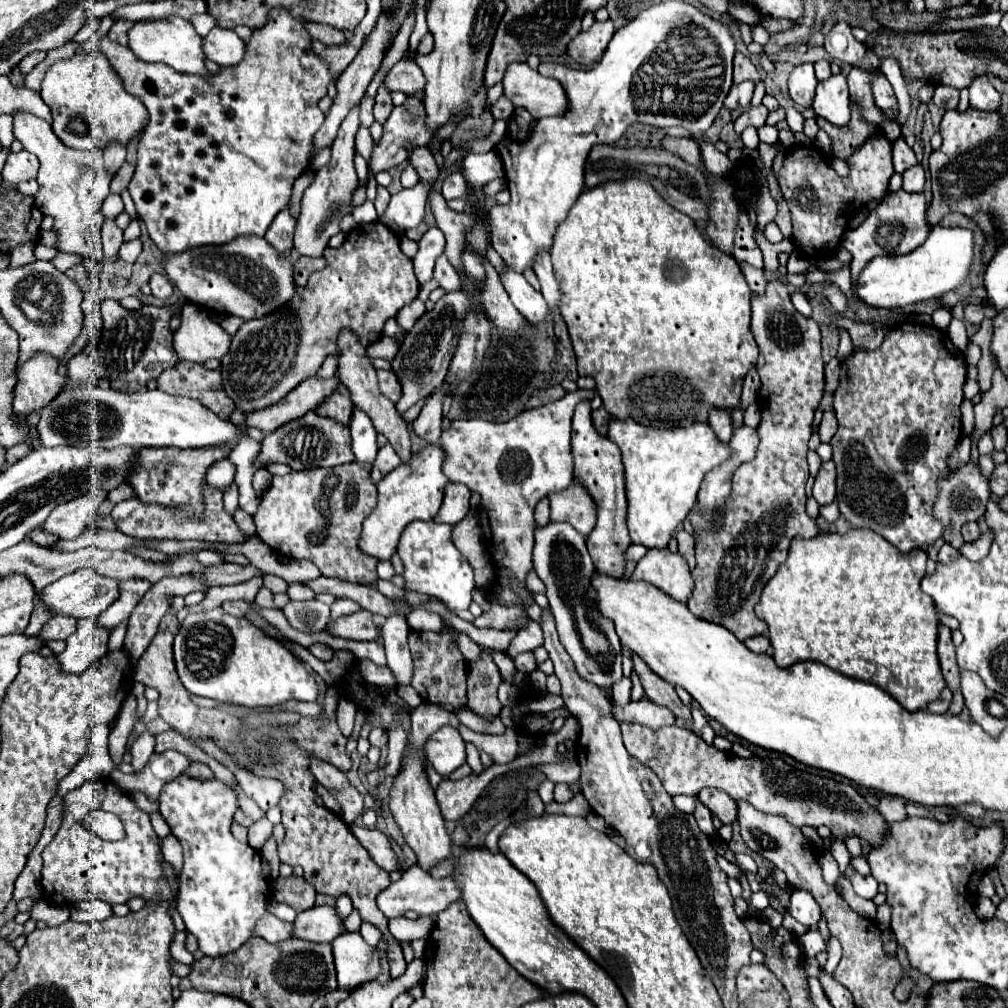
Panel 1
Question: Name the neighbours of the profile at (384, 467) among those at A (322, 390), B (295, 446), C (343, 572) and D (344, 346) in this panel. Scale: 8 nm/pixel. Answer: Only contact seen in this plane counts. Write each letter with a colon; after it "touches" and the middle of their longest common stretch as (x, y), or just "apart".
A: apart
B: apart
C: touches (370, 475)
D: touches (396, 451)

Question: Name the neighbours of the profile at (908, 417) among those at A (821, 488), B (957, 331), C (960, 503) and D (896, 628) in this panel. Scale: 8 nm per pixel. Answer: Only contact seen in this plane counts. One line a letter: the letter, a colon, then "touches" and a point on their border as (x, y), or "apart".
A: touches (836, 478)
B: touches (952, 341)
C: touches (934, 503)
D: touches (887, 540)

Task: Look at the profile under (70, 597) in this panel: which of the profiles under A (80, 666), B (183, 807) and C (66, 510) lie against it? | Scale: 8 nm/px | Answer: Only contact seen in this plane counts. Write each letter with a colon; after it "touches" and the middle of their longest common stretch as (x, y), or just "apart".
A: touches (87, 616)
B: apart
C: apart

